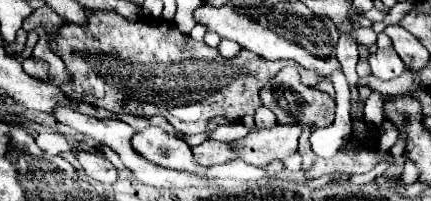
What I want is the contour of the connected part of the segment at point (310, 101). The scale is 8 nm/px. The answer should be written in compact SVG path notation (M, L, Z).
M291 66L283 68L273 80L269 80L263 88L261 88L261 102L265 108L269 108L275 116L277 116L277 122L279 124L289 124L289 122L299 122L303 126L303 134L301 134L301 144L299 144L299 154L303 156L303 170L309 170L313 160L315 160L315 152L311 150L311 144L309 144L309 124L315 124L315 126L329 126L335 118L335 100L317 90L317 88L309 88L309 86L303 86L301 80L299 80L299 72Z

